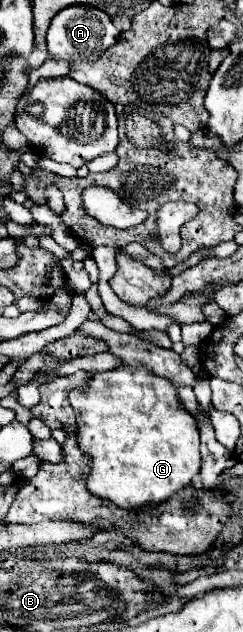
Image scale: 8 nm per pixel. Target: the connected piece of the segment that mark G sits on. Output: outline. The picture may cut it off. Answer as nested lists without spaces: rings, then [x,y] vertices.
[[[118,366],[114,370],[108,370],[108,372],[100,372],[100,374],[94,374],[86,386],[82,388],[76,388],[76,390],[70,390],[68,394],[68,400],[70,400],[70,406],[74,408],[74,414],[76,414],[76,422],[78,422],[78,436],[80,436],[80,448],[84,452],[88,452],[92,456],[92,472],[88,476],[88,490],[98,496],[98,498],[104,498],[104,500],[110,500],[114,502],[118,508],[124,508],[124,510],[130,510],[130,508],[142,508],[142,504],[160,504],[164,500],[168,500],[174,492],[186,488],[192,478],[200,472],[200,432],[198,432],[198,420],[182,408],[180,404],[180,398],[178,398],[178,388],[176,384],[172,384],[170,380],[166,378],[160,378],[160,376],[154,376],[148,368],[144,366]]]

